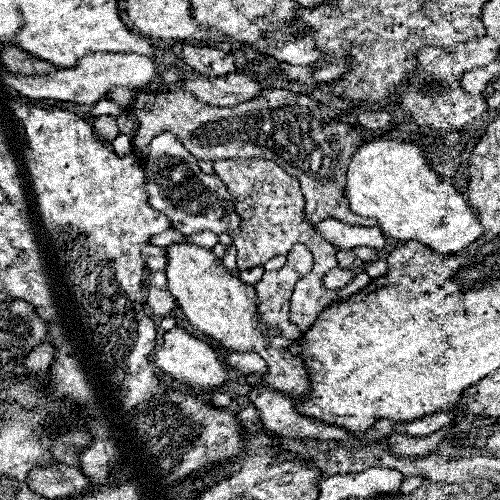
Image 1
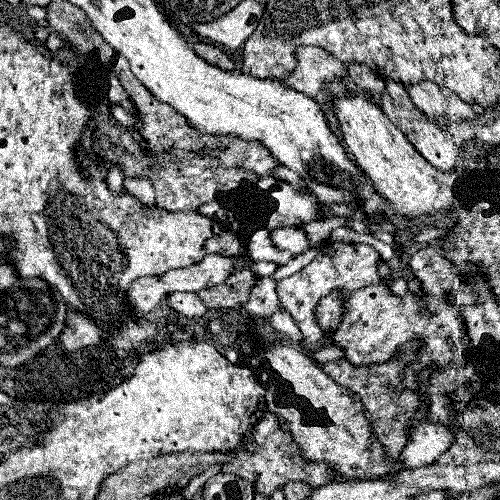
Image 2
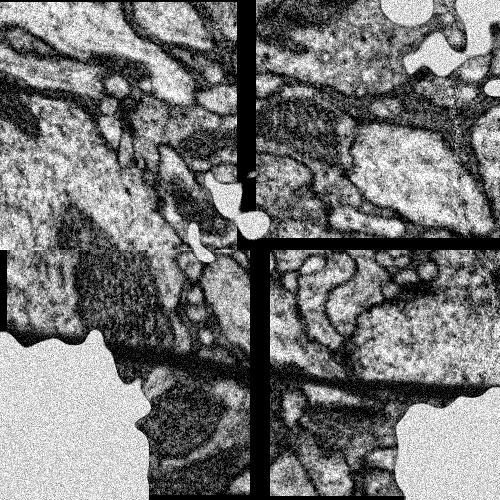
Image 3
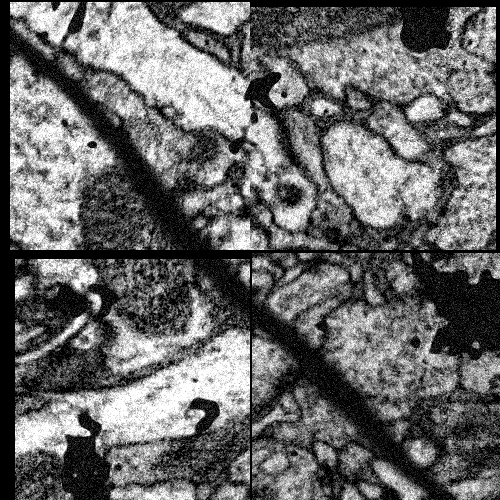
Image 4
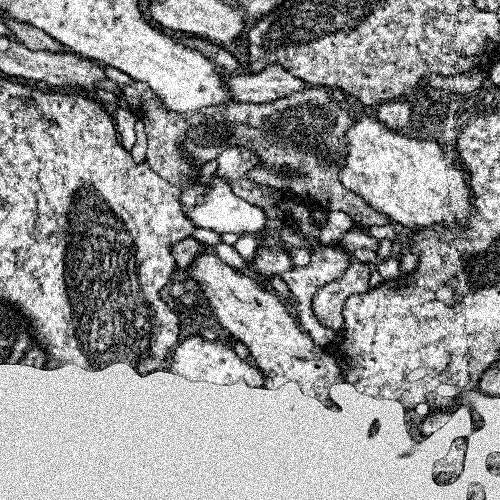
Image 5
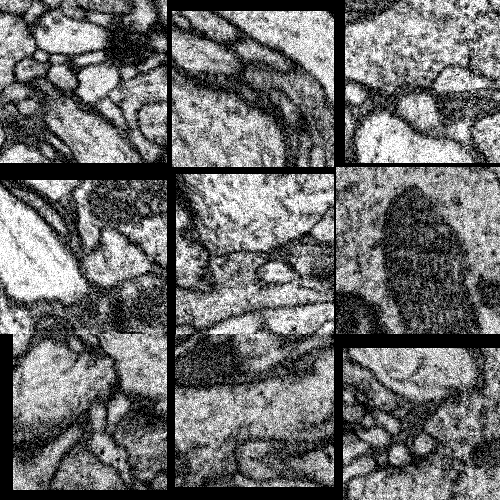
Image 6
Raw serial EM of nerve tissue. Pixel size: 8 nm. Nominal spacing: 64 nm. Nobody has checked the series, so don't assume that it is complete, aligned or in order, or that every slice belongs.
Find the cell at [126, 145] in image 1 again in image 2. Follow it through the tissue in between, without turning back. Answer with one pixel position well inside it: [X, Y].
[141, 189]

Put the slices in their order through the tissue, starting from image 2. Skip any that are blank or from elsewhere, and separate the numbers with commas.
2, 4, 6, 5, 3, 1

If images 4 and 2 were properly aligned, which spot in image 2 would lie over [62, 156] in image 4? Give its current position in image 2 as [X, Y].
[24, 151]

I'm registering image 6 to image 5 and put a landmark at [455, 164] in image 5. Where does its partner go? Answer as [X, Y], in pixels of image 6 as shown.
[471, 156]

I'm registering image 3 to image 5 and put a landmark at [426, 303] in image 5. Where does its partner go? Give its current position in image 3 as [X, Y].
[453, 318]

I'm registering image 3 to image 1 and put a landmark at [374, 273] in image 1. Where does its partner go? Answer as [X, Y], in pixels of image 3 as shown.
[418, 276]

